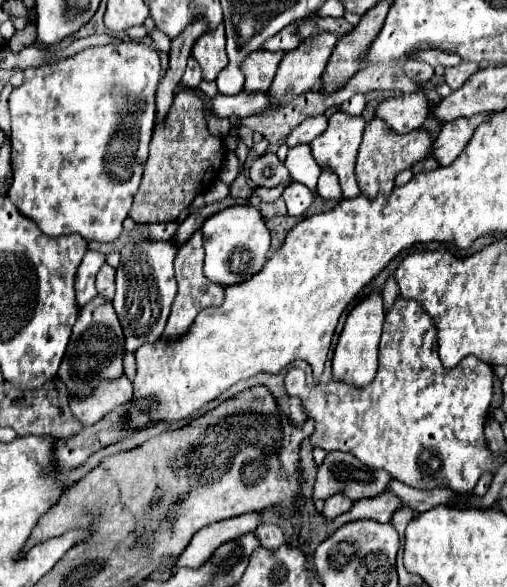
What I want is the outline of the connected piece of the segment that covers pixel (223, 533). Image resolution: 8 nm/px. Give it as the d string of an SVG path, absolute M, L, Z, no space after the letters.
M249 512L243 516L235 516L229 520L221 520L215 522L207 528L201 528L193 538L191 544L187 544L187 548L181 552L175 570L179 568L201 568L211 554L229 540L235 540L247 532L255 532L255 528L263 522L263 514L261 512Z

